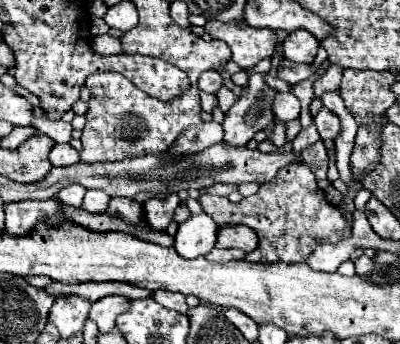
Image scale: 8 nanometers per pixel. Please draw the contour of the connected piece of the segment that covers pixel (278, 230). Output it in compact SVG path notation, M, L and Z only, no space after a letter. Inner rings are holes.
M314 124L300 130L300 134L292 142L294 162L290 162L290 166L284 166L284 170L278 170L274 180L260 184L260 190L254 196L248 196L238 204L232 204L228 198L210 196L206 192L198 198L202 208L214 218L218 226L246 224L258 234L260 238L258 250L246 254L244 260L248 262L286 262L286 264L304 262L304 258L318 244L338 242L350 236L344 216L334 204L326 200L324 190L318 186L318 178L314 176L310 166L302 160L302 150L316 144L318 140L320 140L320 134Z

